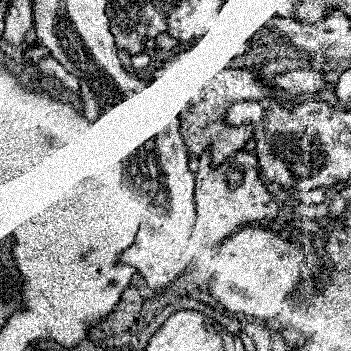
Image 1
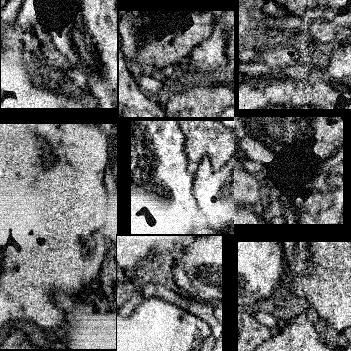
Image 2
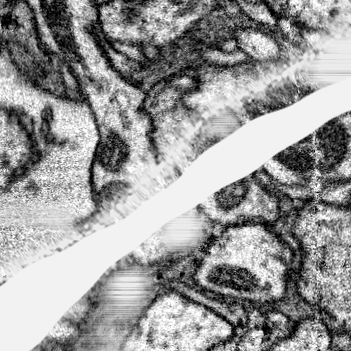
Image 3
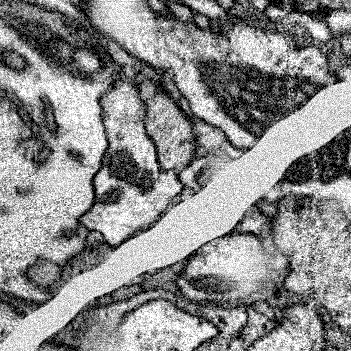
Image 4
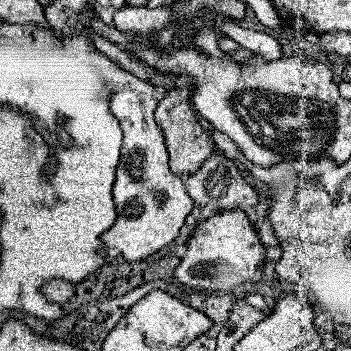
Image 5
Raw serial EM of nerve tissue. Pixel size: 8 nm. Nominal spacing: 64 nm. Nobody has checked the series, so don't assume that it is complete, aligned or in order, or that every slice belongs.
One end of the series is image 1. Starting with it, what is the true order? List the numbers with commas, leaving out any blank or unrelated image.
1, 2, 3, 5, 4

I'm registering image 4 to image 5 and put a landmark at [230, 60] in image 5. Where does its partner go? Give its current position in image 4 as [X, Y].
[212, 42]

